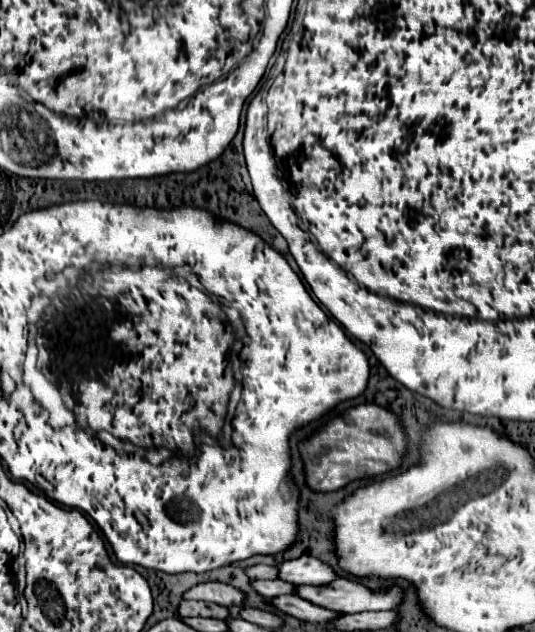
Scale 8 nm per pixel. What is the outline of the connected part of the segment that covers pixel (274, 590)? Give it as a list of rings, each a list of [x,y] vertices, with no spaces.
[[[250,580],[250,586],[264,598],[274,598],[280,594],[294,594],[294,584],[282,580]]]

